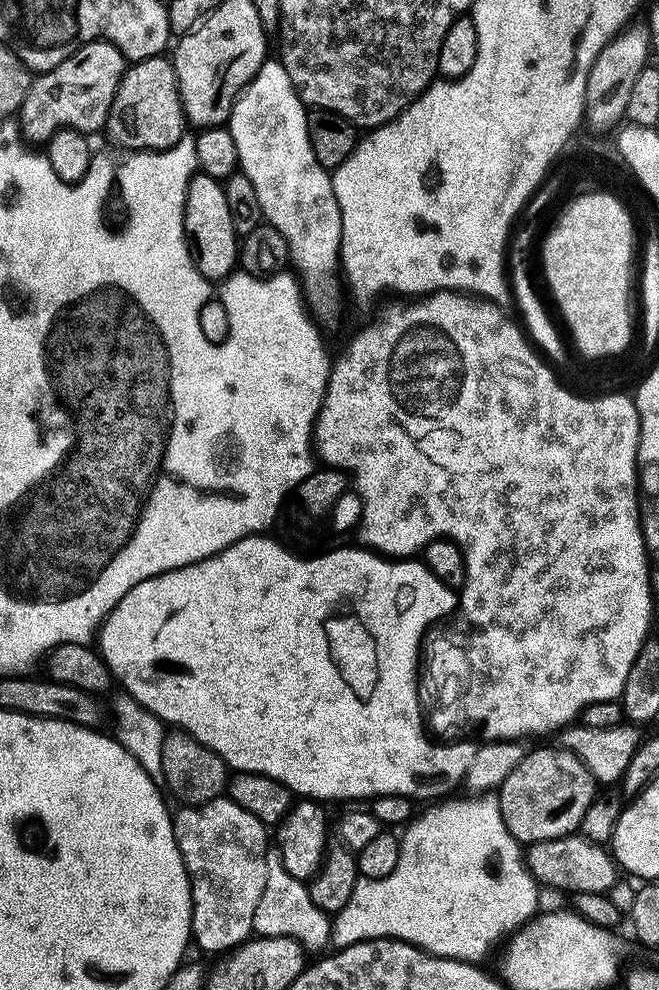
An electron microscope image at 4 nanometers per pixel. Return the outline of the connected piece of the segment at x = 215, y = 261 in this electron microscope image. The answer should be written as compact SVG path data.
M205 174L193 176L186 194L184 229L196 269L205 280L223 282L237 271L242 240L236 230L236 215L232 213L232 204L228 201L228 189L221 181Z

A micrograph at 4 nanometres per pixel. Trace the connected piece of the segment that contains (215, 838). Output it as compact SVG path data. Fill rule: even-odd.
M227 798L179 810L172 825L192 884L195 947L204 952L231 954L254 936L254 914L258 914L258 902L262 902L268 877L269 829L254 814L246 814L242 806Z

